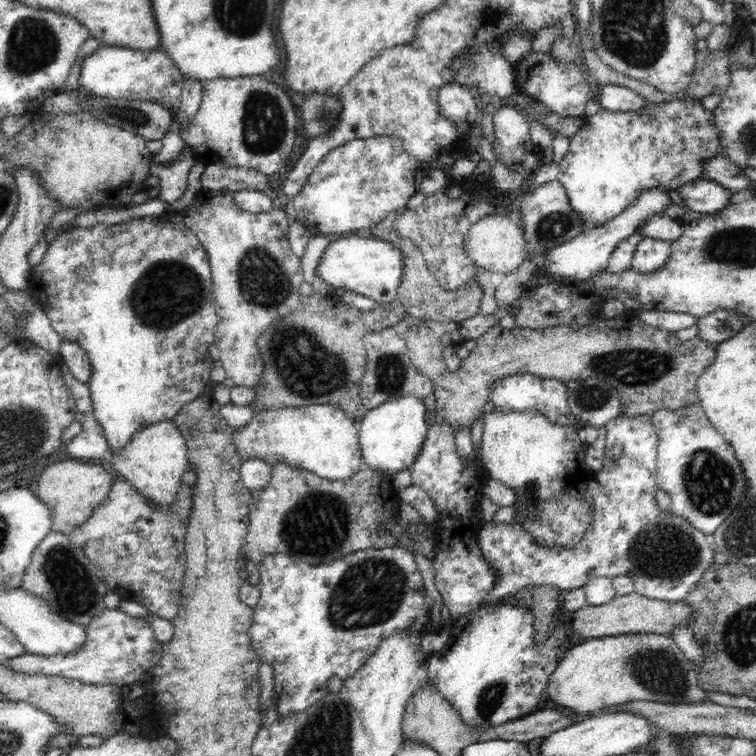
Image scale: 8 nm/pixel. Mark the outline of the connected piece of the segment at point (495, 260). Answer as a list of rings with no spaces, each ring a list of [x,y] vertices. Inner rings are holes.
[[[486,216],[478,220],[469,231],[467,245],[468,256],[476,266],[481,266],[484,270],[503,275],[516,270],[525,260],[527,254],[526,239],[524,238],[522,226],[511,222],[507,216]]]

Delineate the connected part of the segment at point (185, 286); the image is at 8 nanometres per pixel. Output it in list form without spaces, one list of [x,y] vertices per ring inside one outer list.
[[[167,210],[160,216],[139,217],[120,224],[96,224],[90,228],[74,228],[58,235],[48,243],[41,262],[33,267],[30,294],[36,298],[41,308],[51,320],[53,329],[66,340],[78,343],[88,355],[92,365],[92,376],[88,378],[88,388],[92,397],[92,411],[100,423],[111,454],[117,453],[144,426],[158,421],[171,420],[178,410],[202,393],[211,390],[212,382],[205,376],[208,364],[208,348],[214,344],[219,316],[213,296],[210,263],[202,243],[194,232],[183,223],[184,214],[180,211]]]

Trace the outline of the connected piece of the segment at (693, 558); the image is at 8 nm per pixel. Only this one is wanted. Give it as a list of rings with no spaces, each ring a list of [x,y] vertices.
[[[620,414],[620,416],[610,420],[605,426],[607,429],[607,437],[605,440],[605,453],[602,468],[599,471],[595,471],[592,478],[589,480],[589,484],[585,485],[585,502],[593,508],[593,521],[579,541],[576,541],[571,547],[560,547],[560,545],[546,547],[546,545],[540,545],[532,541],[532,537],[530,537],[520,525],[514,525],[514,523],[482,523],[480,532],[476,534],[478,535],[478,543],[480,543],[480,556],[484,557],[484,559],[490,563],[492,569],[496,569],[496,586],[494,586],[494,590],[492,590],[490,594],[484,596],[480,606],[504,600],[509,594],[515,594],[518,590],[524,591],[524,588],[532,583],[534,583],[534,585],[552,583],[554,587],[558,587],[558,589],[565,593],[574,588],[584,586],[595,576],[607,576],[612,579],[618,576],[630,577],[635,584],[636,593],[645,596],[646,598],[673,603],[683,601],[688,592],[690,592],[692,586],[702,578],[702,574],[706,572],[706,568],[710,568],[710,566],[715,563],[714,556],[716,556],[718,550],[714,547],[714,544],[712,544],[711,537],[706,536],[706,533],[698,529],[694,529],[694,526],[690,525],[686,519],[676,514],[666,514],[666,512],[662,512],[662,510],[658,508],[658,502],[656,502],[656,498],[654,497],[656,490],[658,490],[656,480],[658,436],[656,428],[651,421],[651,415],[626,416],[625,414]]]

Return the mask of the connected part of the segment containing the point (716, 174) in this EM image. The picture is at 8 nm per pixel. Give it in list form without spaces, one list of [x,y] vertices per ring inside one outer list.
[[[722,155],[708,160],[705,165],[705,179],[714,180],[732,192],[754,188],[754,182],[742,174],[743,168],[733,164]]]

